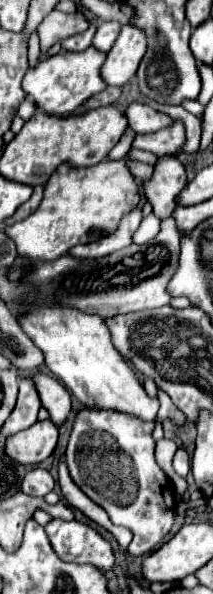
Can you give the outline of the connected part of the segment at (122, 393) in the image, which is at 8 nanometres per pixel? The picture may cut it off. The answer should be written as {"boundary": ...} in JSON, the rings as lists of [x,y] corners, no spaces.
{"boundary":[[[75,307],[35,309],[17,317],[21,329],[43,351],[49,371],[79,399],[83,407],[113,409],[153,421],[159,401],[151,399],[139,385],[131,365],[115,351],[109,329],[99,315],[79,311]]]}

